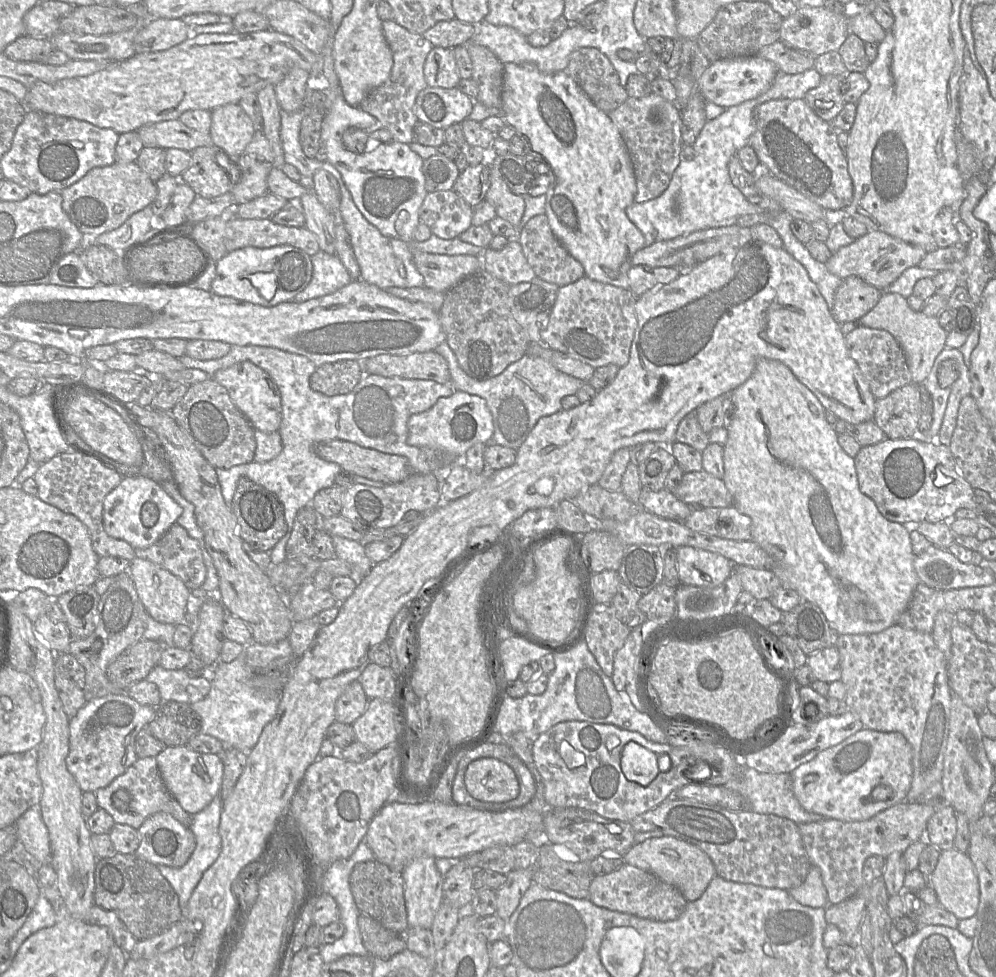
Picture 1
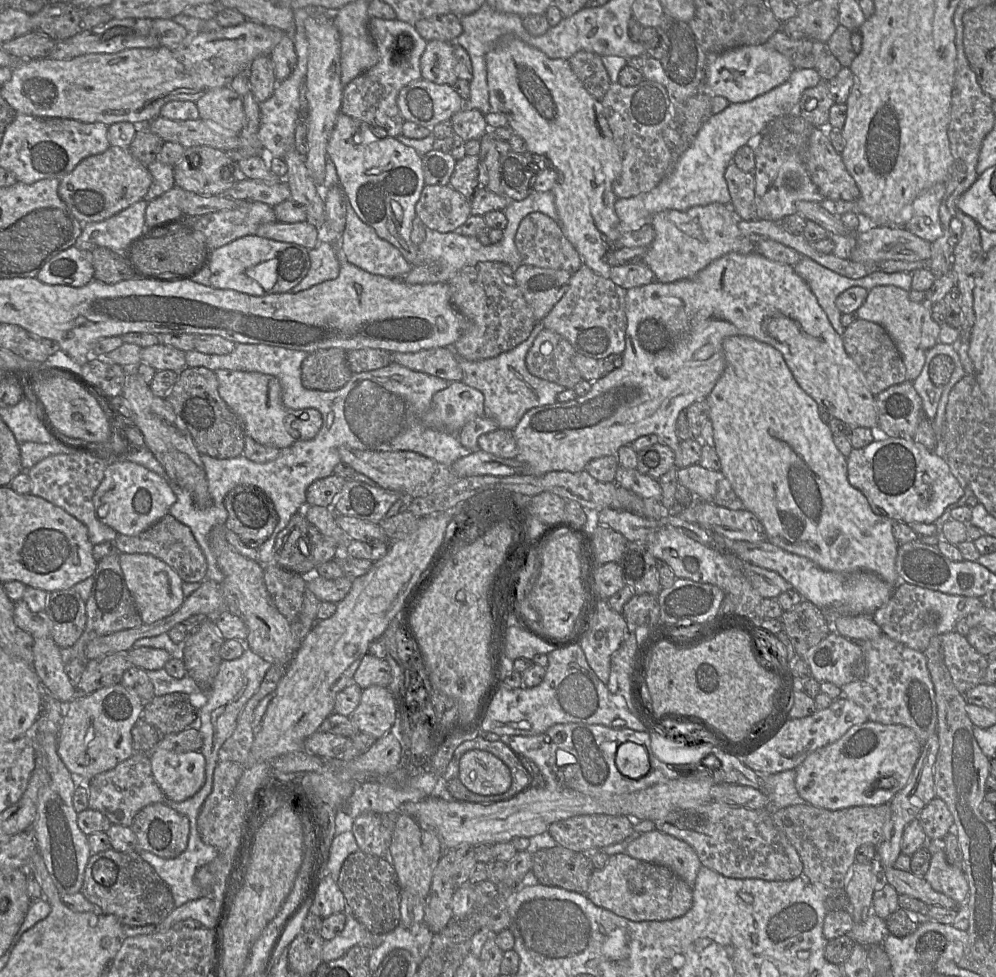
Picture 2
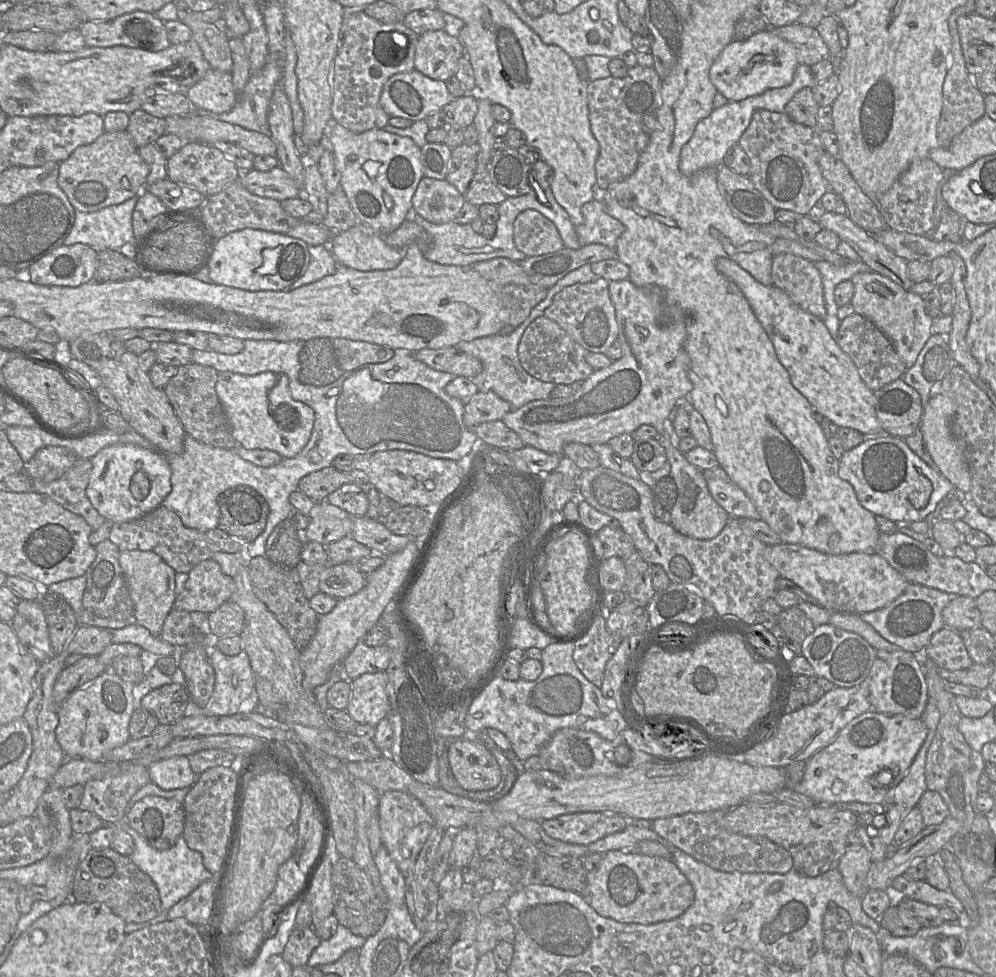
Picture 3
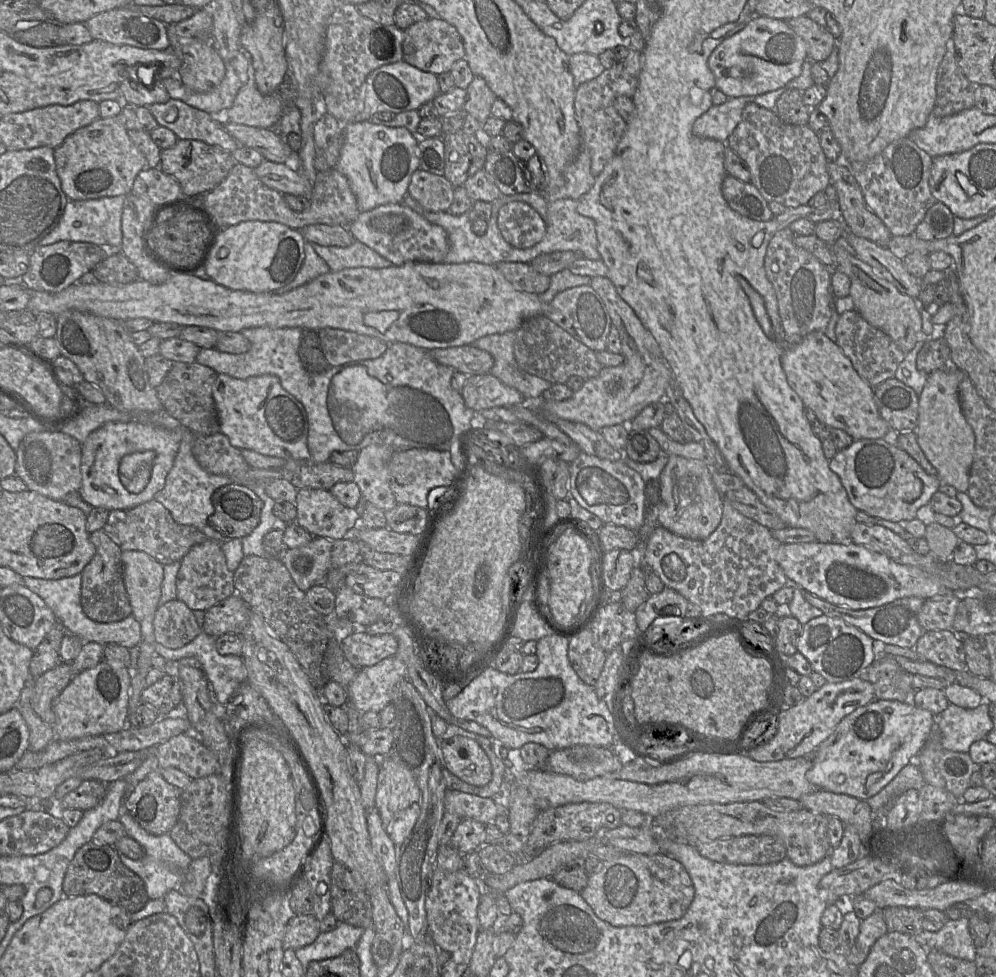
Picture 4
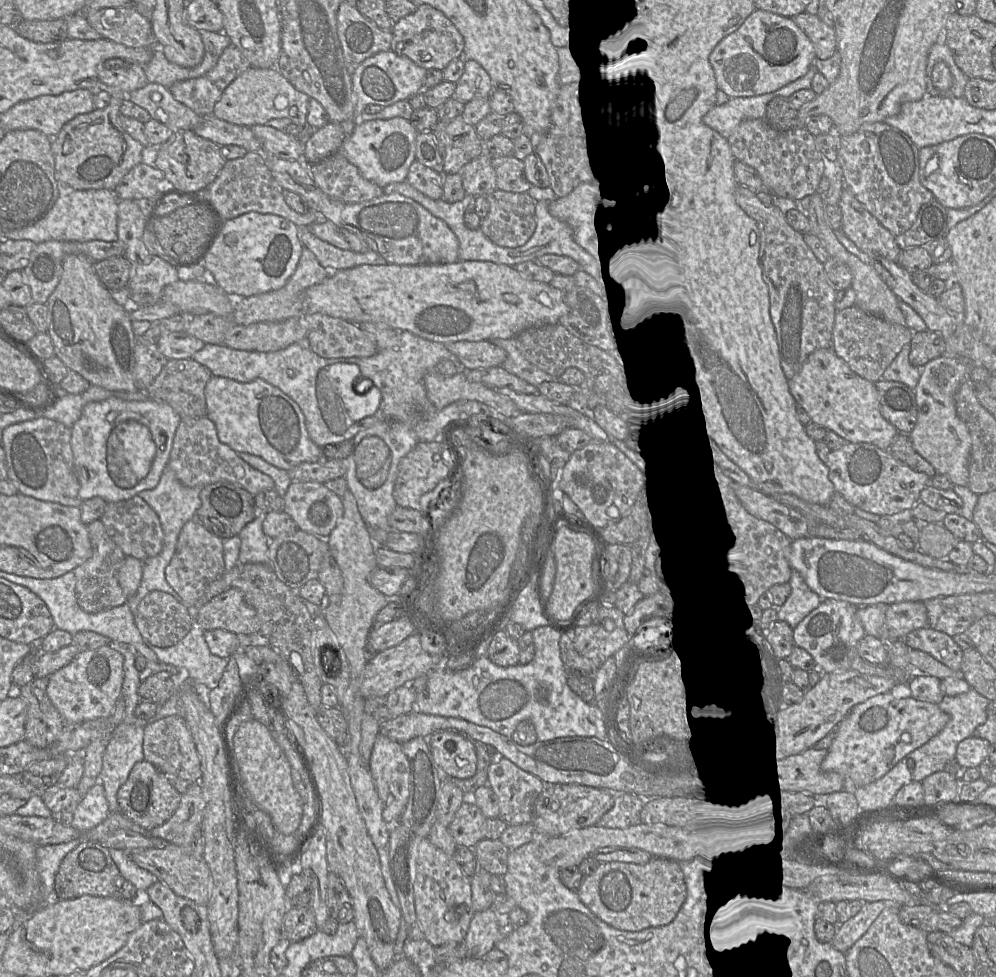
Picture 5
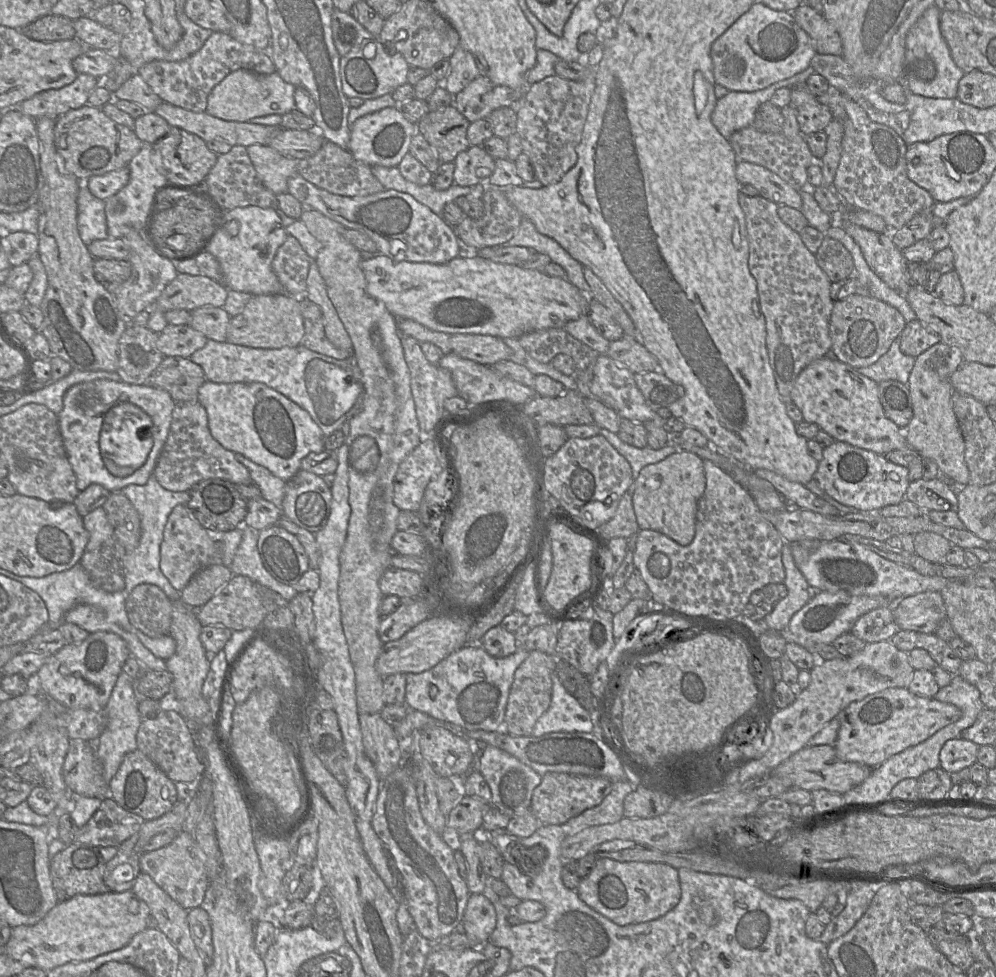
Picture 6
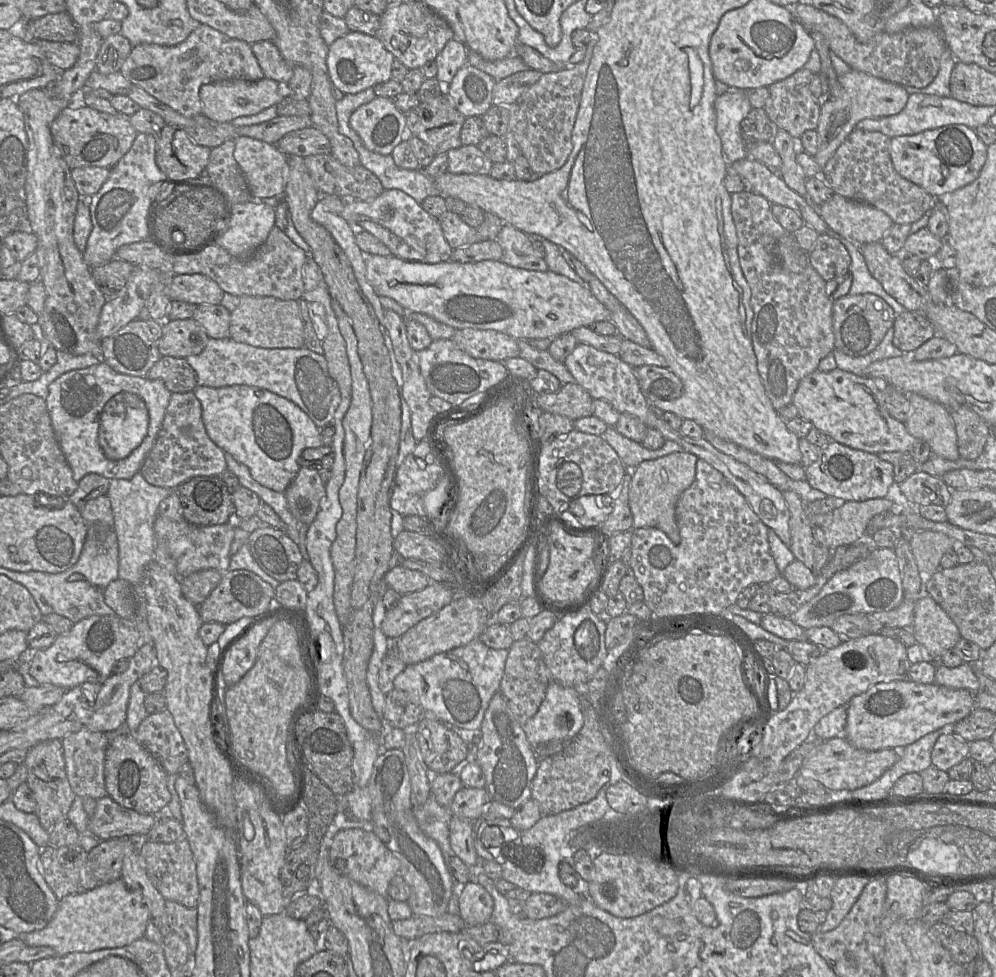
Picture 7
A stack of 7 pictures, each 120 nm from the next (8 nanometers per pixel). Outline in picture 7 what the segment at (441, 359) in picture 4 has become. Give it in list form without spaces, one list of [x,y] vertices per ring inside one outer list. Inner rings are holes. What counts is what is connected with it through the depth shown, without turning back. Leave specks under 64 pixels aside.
[[[472,328],[458,329],[452,338],[454,344],[469,356],[498,362],[519,357],[516,340],[495,330]]]

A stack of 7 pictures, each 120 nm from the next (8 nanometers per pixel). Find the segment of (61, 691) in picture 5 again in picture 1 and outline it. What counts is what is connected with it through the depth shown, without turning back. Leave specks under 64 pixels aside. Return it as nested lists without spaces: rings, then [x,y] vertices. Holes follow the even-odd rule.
[[[127,694],[87,701],[69,721],[69,753],[66,758],[67,770],[82,792],[94,793],[108,786],[137,761],[134,739],[153,721],[155,715],[155,707],[141,705]]]

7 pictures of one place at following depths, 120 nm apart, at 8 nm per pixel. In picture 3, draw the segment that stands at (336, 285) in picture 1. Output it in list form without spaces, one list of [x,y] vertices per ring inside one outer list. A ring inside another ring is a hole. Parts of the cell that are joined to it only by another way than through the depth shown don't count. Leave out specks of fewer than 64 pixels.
[[[327,245],[308,246],[308,252],[310,261],[305,273],[283,291],[293,291],[335,273],[338,264]]]

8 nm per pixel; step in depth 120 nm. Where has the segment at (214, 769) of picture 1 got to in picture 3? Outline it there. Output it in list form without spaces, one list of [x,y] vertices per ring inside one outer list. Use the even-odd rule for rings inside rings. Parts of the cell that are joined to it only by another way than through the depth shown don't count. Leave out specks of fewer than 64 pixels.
[[[188,756],[160,760],[149,767],[151,781],[164,790],[191,787],[200,775],[191,769]]]

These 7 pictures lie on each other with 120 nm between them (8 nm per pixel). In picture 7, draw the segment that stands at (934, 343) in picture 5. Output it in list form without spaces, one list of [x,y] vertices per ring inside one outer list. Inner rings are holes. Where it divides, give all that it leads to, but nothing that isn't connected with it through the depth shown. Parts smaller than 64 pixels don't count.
[[[920,312],[898,314],[893,325],[893,344],[904,353],[914,351],[938,333],[933,324]]]

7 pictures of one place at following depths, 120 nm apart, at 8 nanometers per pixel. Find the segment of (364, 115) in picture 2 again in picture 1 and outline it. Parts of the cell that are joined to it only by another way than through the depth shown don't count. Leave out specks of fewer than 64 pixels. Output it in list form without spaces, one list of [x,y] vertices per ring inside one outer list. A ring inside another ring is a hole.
[[[394,20],[383,21],[382,29],[393,55],[392,70],[389,78],[371,90],[359,107],[385,126],[393,140],[410,144],[414,142],[414,126],[418,122],[414,113],[415,101],[418,94],[428,86],[424,76],[425,60],[434,46],[421,34],[407,30]]]

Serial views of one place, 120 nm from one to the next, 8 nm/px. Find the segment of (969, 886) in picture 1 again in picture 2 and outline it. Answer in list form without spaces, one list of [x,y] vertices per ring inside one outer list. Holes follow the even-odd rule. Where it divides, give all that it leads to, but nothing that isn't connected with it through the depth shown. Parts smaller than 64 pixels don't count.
[[[937,850],[932,854],[930,867],[924,879],[931,887],[958,904],[963,904],[969,894],[969,886],[961,868],[947,862],[944,850]]]

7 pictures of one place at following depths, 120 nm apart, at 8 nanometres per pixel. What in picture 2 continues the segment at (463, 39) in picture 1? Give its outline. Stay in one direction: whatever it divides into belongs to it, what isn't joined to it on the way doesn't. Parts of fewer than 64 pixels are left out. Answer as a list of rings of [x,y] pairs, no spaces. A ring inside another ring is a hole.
[[[452,12],[419,20],[414,27],[426,41],[441,40],[449,43],[453,43],[463,31],[460,18]]]

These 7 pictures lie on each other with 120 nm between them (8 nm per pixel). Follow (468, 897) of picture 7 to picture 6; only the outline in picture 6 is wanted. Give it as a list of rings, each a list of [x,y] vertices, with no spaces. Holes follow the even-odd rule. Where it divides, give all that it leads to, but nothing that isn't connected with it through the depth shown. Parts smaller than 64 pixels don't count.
[[[482,893],[470,894],[462,921],[462,930],[470,941],[470,948],[478,948],[488,942],[496,922],[492,902]]]

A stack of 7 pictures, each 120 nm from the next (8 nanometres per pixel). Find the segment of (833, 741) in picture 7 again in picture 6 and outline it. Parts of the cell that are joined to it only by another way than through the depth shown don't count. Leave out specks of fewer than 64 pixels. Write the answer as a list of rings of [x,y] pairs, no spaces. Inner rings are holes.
[[[818,745],[806,746],[794,753],[775,767],[770,772],[770,775],[789,778],[792,781],[792,787],[808,791],[824,789],[831,793],[844,794],[860,785],[870,776],[872,770],[873,768],[864,764],[841,761],[838,759],[835,748],[832,745]]]

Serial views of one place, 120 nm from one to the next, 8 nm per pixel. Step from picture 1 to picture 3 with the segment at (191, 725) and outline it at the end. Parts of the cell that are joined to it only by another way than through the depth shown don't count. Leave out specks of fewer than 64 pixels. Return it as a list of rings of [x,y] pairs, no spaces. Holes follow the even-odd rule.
[[[178,683],[166,684],[148,691],[141,699],[141,707],[154,715],[162,725],[170,725],[185,716],[189,694]]]

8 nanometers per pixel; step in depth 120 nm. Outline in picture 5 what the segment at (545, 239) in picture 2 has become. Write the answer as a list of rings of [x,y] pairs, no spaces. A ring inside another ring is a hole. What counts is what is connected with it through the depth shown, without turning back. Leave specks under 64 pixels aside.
[[[500,189],[486,198],[490,209],[481,219],[480,230],[498,246],[514,248],[524,245],[536,229],[536,200],[528,192]]]

